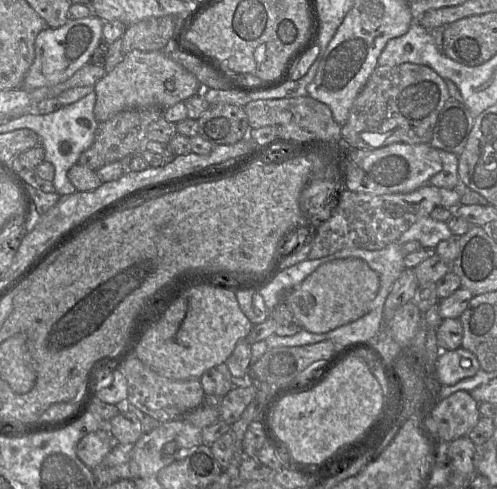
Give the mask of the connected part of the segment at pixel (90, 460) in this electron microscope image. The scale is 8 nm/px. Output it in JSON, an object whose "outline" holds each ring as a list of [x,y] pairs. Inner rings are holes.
{"outline":[[[98,430],[85,435],[76,446],[77,457],[94,469],[110,452],[115,441],[108,431]]]}

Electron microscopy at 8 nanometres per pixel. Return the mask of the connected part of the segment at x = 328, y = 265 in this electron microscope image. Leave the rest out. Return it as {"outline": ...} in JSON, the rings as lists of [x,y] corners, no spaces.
{"outline":[[[344,258],[326,262],[296,288],[287,292],[285,304],[303,329],[325,333],[357,320],[372,309],[380,288],[378,274],[362,259]]]}

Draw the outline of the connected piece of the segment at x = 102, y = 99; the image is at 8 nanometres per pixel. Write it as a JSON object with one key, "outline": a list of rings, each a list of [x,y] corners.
{"outline":[[[132,50],[94,85],[96,94],[94,116],[98,122],[103,122],[129,109],[157,108],[163,111],[201,94],[202,91],[203,87],[198,79],[163,50],[150,52]]]}

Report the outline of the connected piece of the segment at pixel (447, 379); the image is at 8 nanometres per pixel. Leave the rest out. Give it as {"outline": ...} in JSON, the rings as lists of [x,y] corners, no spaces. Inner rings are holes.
{"outline":[[[462,347],[442,350],[436,360],[436,366],[441,386],[452,386],[474,376],[480,370],[477,357]]]}

